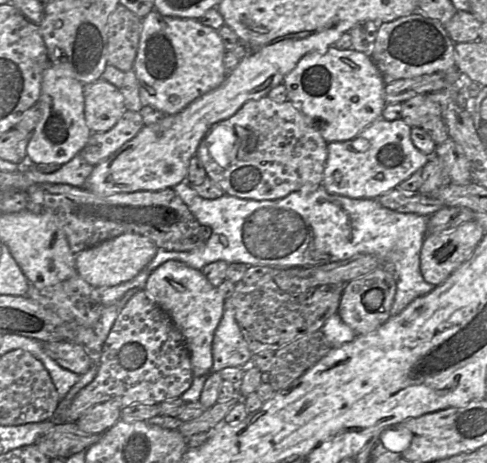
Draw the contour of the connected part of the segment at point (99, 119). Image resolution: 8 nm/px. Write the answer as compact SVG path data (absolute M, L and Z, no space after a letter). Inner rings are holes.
M100 78L85 85L84 114L92 133L110 130L126 112L119 88Z

